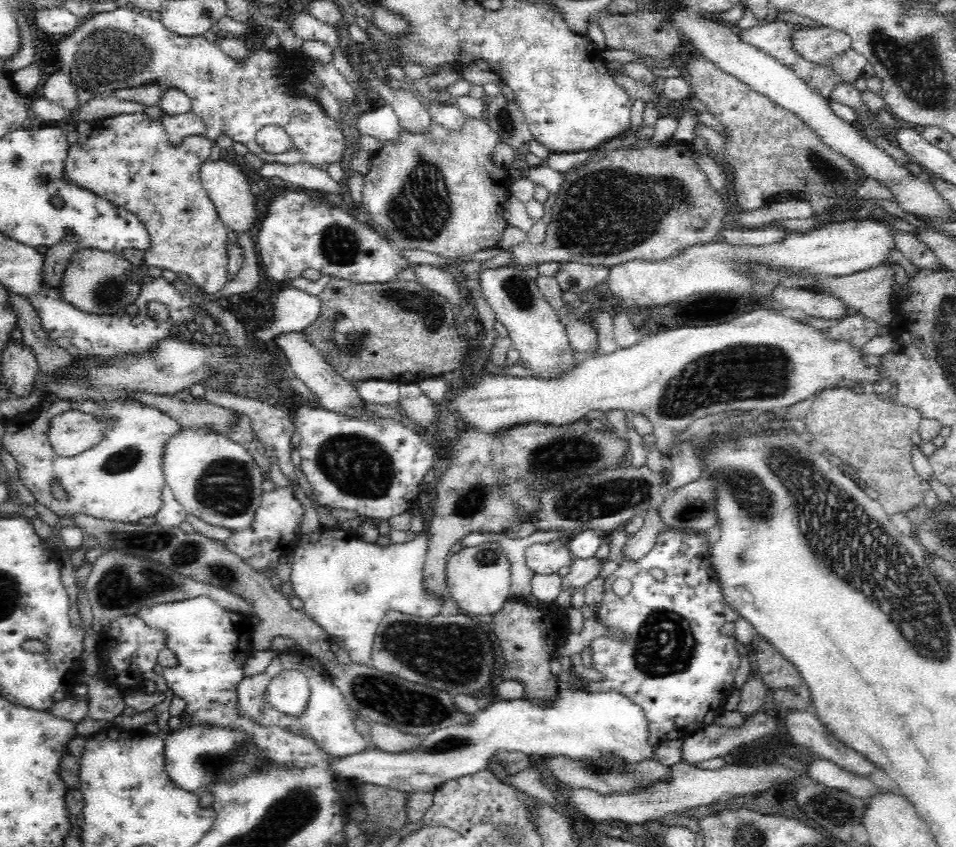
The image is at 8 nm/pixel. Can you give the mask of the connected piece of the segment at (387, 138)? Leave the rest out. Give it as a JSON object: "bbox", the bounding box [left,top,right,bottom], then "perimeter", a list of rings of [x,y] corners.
{"bbox":[355,104,401,144],"perimeter":[[[386,104],[361,113],[355,120],[358,133],[372,136],[382,144],[394,141],[401,130],[393,108]]]}

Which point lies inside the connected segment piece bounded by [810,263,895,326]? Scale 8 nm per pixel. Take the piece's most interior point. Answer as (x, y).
(868, 292)

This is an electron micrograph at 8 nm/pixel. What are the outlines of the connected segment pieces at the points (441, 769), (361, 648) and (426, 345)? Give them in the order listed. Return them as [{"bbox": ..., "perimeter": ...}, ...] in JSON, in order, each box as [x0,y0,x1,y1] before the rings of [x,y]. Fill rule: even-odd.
[{"bbox":[332,672,657,794],"perimeter":[[[569,672],[557,675],[558,698],[538,706],[526,698],[496,699],[466,724],[434,730],[410,751],[386,753],[366,748],[362,753],[338,757],[332,770],[358,784],[373,784],[409,794],[433,793],[443,782],[488,770],[496,756],[521,752],[528,757],[564,756],[572,760],[614,759],[630,765],[654,759],[657,747],[647,741],[649,724],[643,710],[622,693],[592,693],[570,685]]]},{"bbox":[290,527,446,667],"perimeter":[[[322,527],[316,532],[302,534],[294,547],[290,580],[292,594],[304,603],[301,612],[320,625],[334,642],[342,639],[352,664],[357,666],[373,667],[371,651],[374,650],[375,635],[379,623],[387,613],[395,611],[415,618],[430,618],[440,612],[442,604],[446,604],[441,598],[428,594],[422,582],[429,547],[426,533],[416,535],[410,542],[388,543],[380,547],[374,542],[365,541],[358,534],[350,534],[338,528]]]},{"bbox":[303,279,468,383],"perimeter":[[[332,279],[317,295],[320,314],[316,322],[303,330],[303,336],[315,346],[323,359],[349,382],[354,380],[391,380],[398,383],[418,383],[428,377],[459,368],[468,356],[465,335],[458,335],[452,321],[450,301],[435,290],[415,282],[386,282],[357,284],[341,279]]]}]

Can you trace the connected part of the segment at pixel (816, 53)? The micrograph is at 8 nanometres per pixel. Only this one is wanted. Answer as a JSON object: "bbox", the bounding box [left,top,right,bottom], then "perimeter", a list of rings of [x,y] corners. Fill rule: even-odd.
{"bbox":[793,24,851,64],"perimeter":[[[794,24],[793,50],[815,64],[830,63],[835,55],[851,49],[851,38],[845,33],[822,24]]]}

